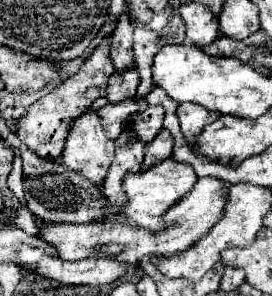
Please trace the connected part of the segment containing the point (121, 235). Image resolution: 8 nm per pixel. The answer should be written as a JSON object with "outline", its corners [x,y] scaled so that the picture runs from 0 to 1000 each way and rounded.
{"outline":[[[728,601],[713,635],[662,669],[610,723],[596,730],[603,770],[551,784],[522,777],[485,757],[441,757],[426,743],[375,743],[375,750],[316,750],[316,757],[265,757],[265,750],[154,750],[140,804],[176,818],[228,878],[309,878],[346,872],[375,831],[434,824],[456,845],[434,851],[434,872],[463,892],[500,892],[537,858],[588,858],[632,865],[684,838],[699,838],[735,797],[750,797],[816,730],[824,676],[816,676],[816,608],[801,601]]]}

